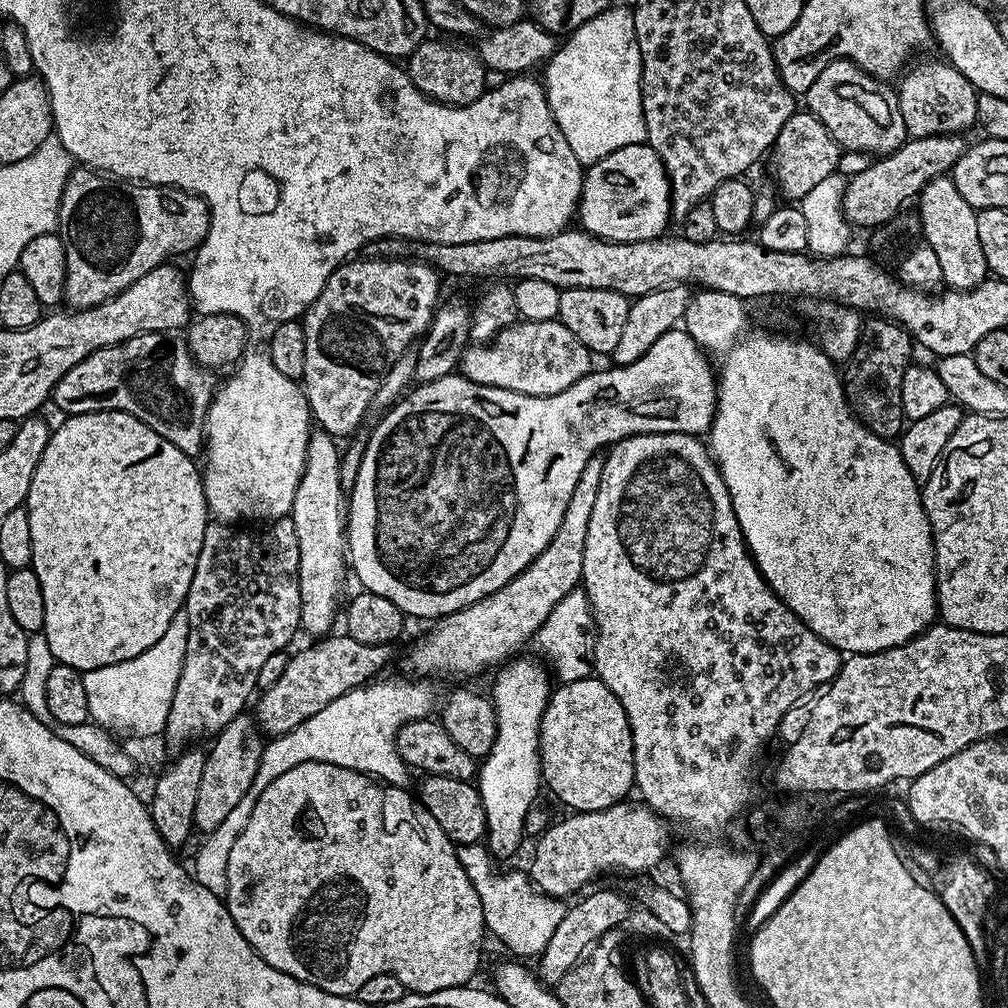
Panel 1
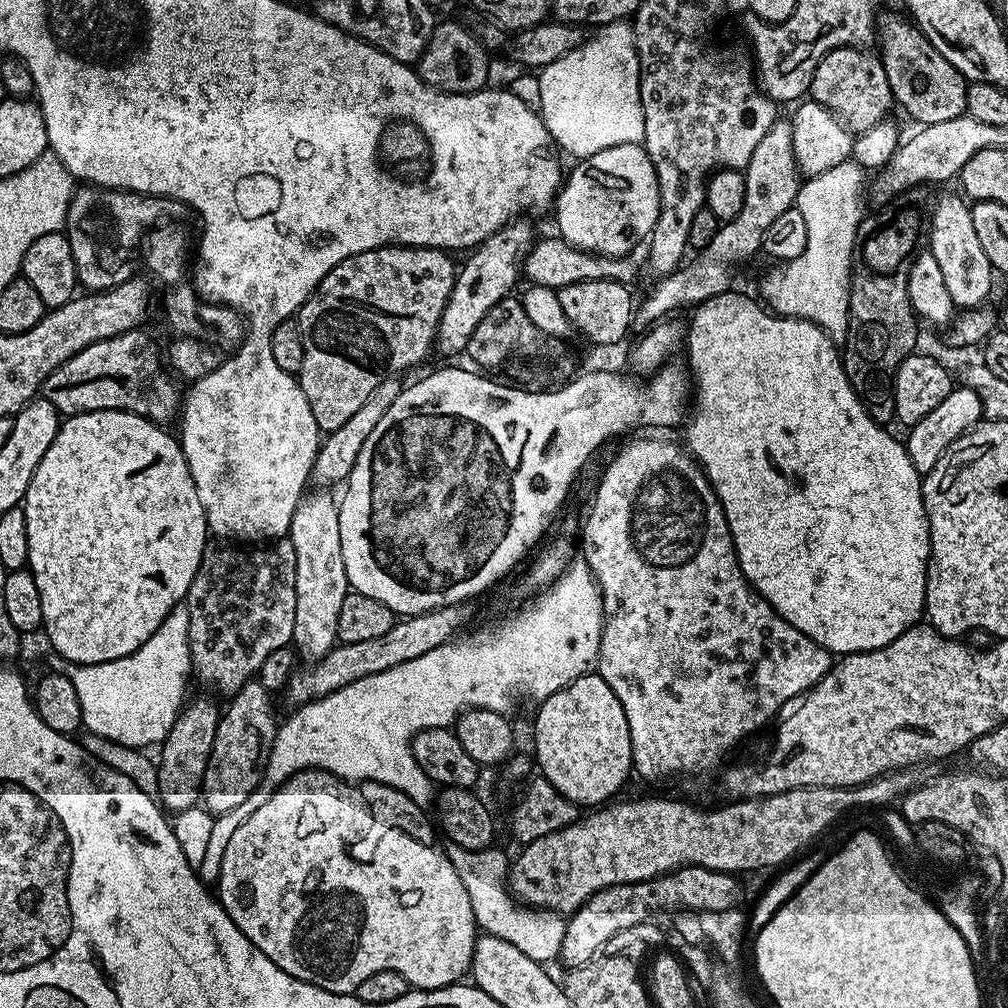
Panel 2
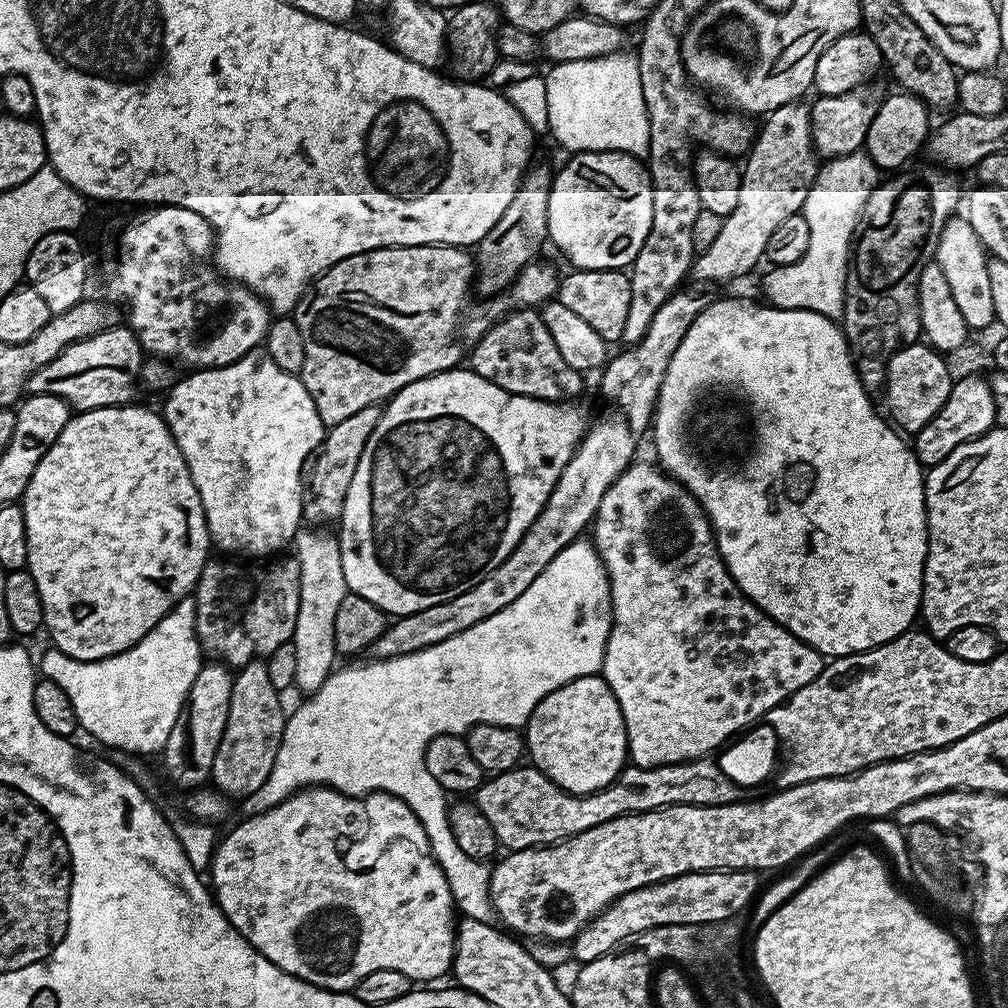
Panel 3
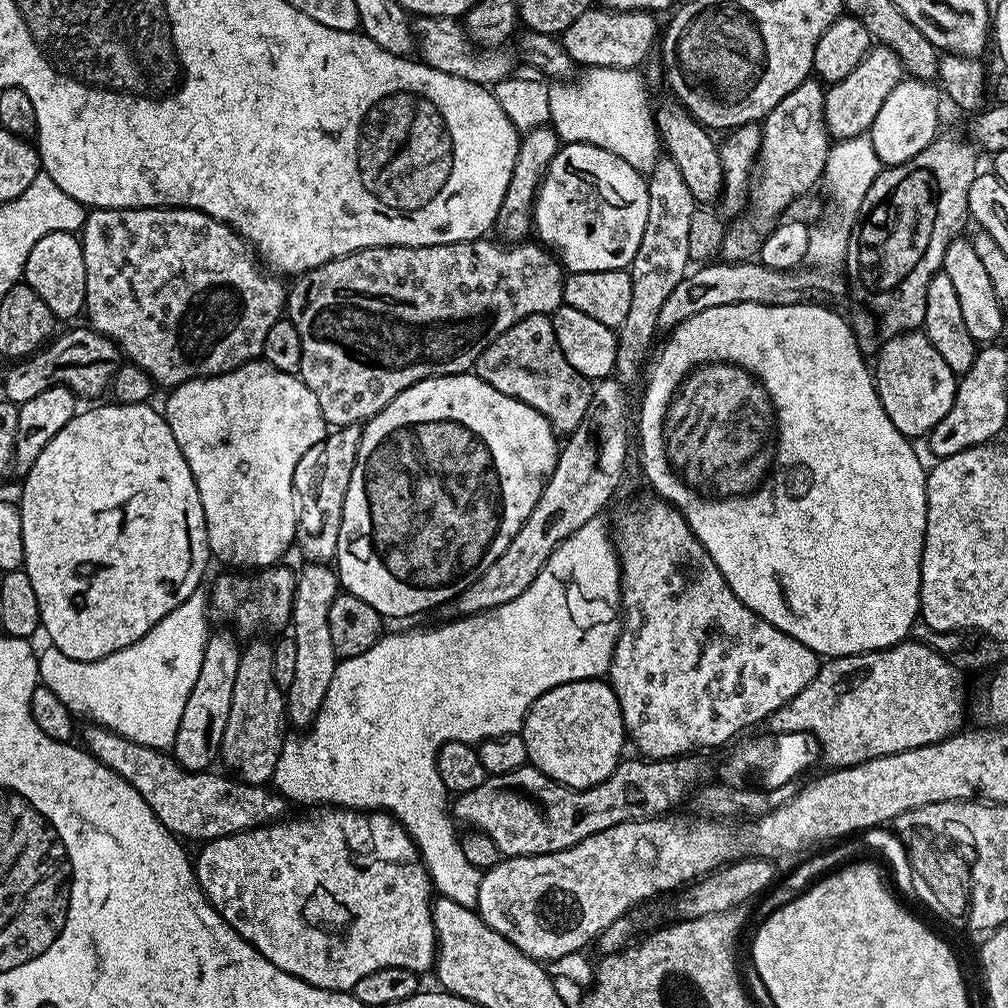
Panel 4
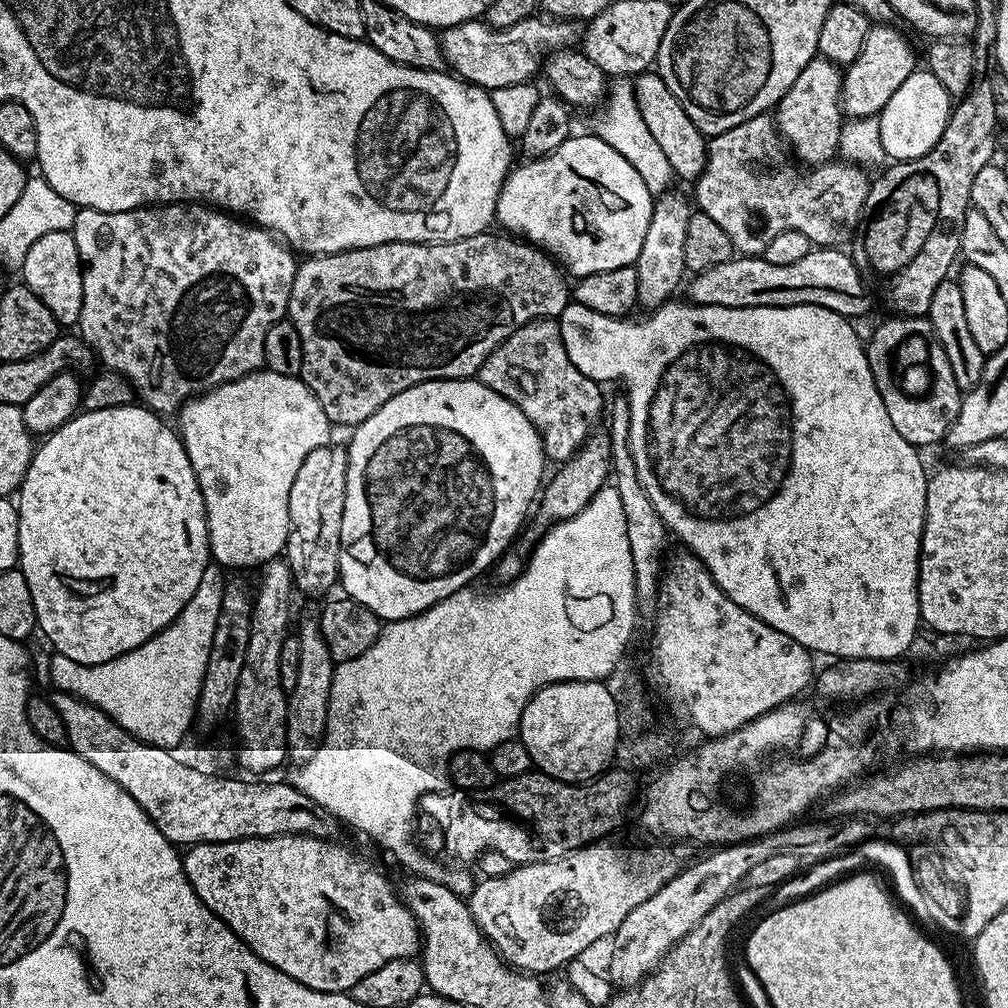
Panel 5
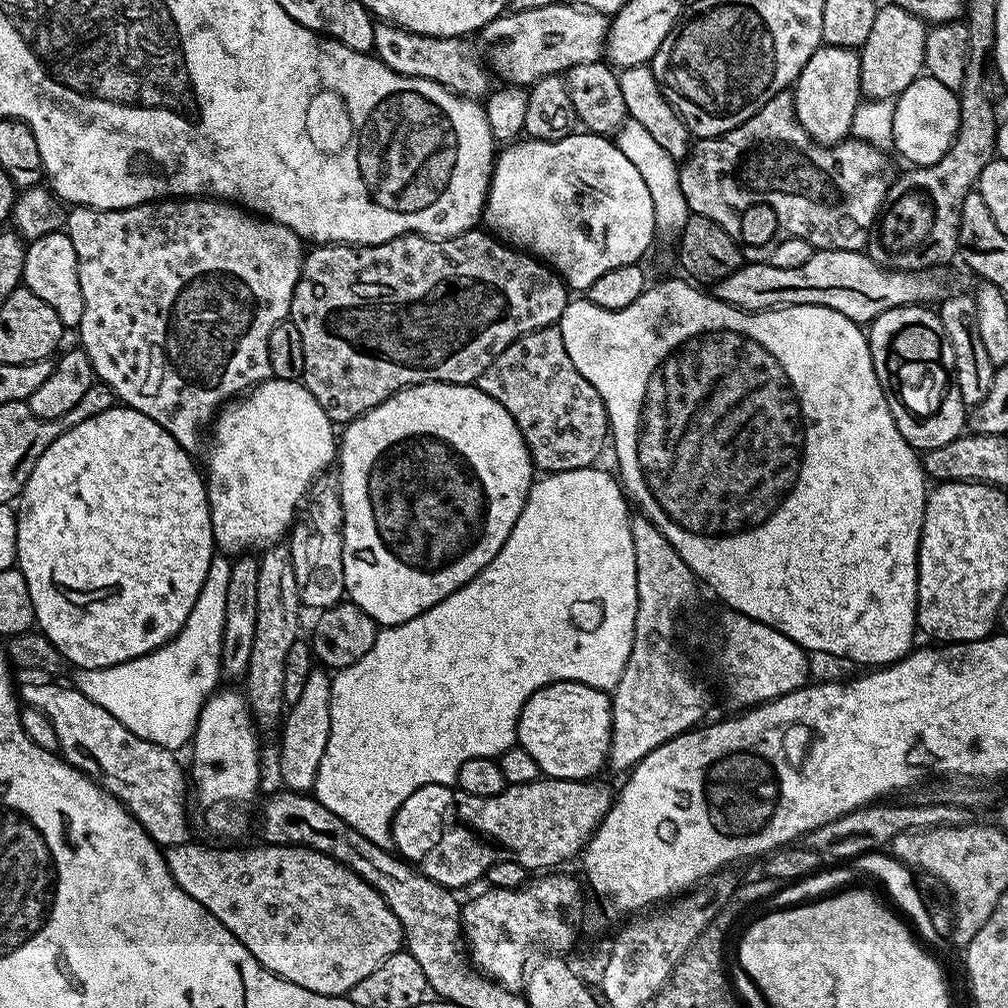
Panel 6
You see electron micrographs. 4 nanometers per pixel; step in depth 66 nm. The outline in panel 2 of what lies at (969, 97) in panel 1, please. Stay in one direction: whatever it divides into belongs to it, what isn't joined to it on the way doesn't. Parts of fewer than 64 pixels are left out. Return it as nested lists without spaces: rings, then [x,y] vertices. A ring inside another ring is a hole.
[[[881,15],[878,20],[878,47],[879,57],[884,61],[886,78],[890,82],[892,99],[897,105],[904,107],[904,112],[912,120],[917,120],[917,125],[923,126],[934,122],[950,122],[954,118],[965,115],[966,94],[968,93],[969,81],[964,79],[963,74],[942,54],[938,54],[935,46],[929,42],[922,34],[922,30],[917,28],[911,19],[903,20],[900,16]]]

